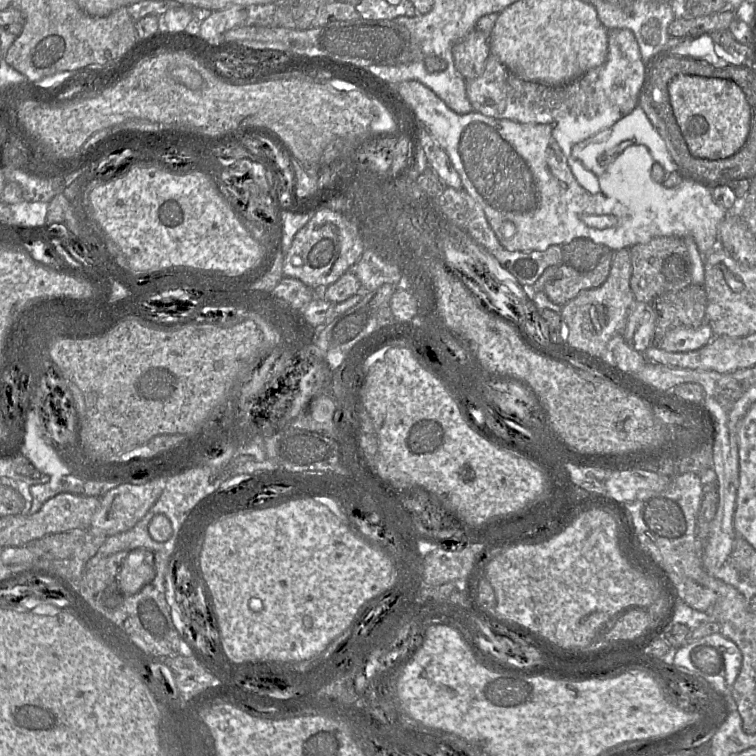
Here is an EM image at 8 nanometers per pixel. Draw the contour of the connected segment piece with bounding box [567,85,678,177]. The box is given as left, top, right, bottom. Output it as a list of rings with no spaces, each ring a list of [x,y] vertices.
[[[646,88],[641,90],[638,106],[628,116],[619,120],[612,127],[598,132],[574,145],[572,155],[567,158],[567,163],[572,171],[586,172],[591,176],[602,175],[610,163],[612,163],[624,150],[634,145],[647,147],[654,161],[658,163],[666,173],[672,174],[678,171],[678,165],[673,160],[666,143],[669,141],[669,131],[655,108],[651,98],[646,93]]]

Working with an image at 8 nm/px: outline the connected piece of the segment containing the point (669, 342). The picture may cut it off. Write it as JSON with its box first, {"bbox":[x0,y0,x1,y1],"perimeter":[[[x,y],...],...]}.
{"bbox":[660,322,714,353],"perimeter":[[[704,322],[697,328],[678,328],[671,331],[660,347],[672,353],[696,351],[709,344],[714,337],[712,328]]]}

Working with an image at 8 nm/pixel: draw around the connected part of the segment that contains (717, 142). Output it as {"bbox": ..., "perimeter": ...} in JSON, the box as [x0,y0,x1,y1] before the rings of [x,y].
{"bbox":[668,74,750,160],"perimeter":[[[680,74],[668,87],[677,126],[691,154],[697,158],[721,160],[738,152],[750,131],[750,107],[742,89],[733,81]]]}

